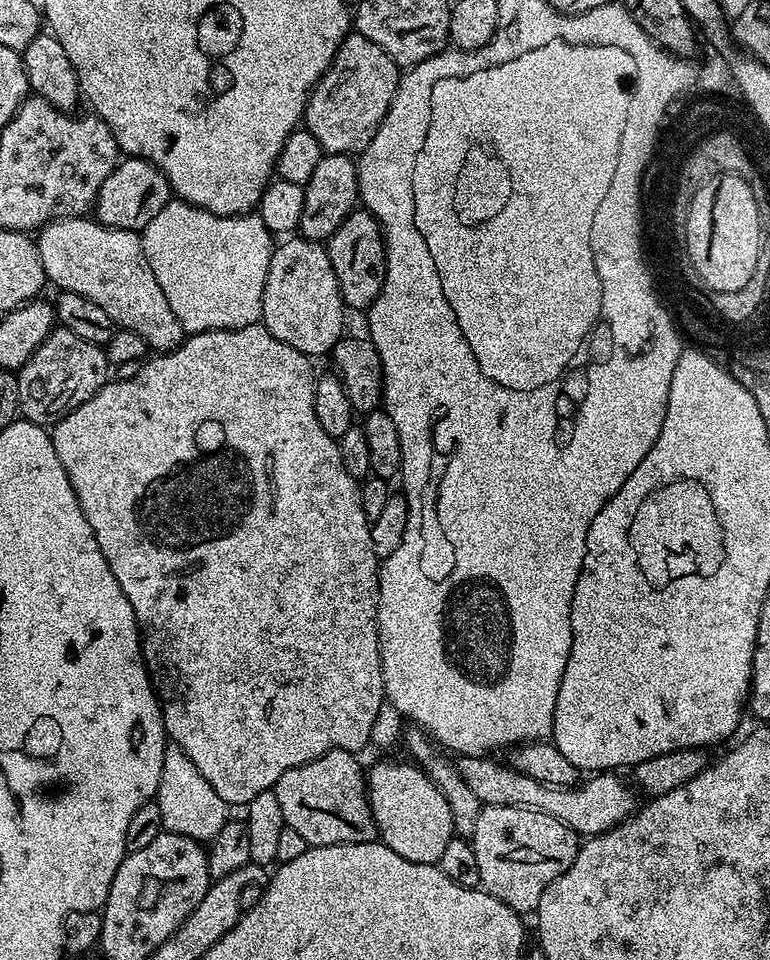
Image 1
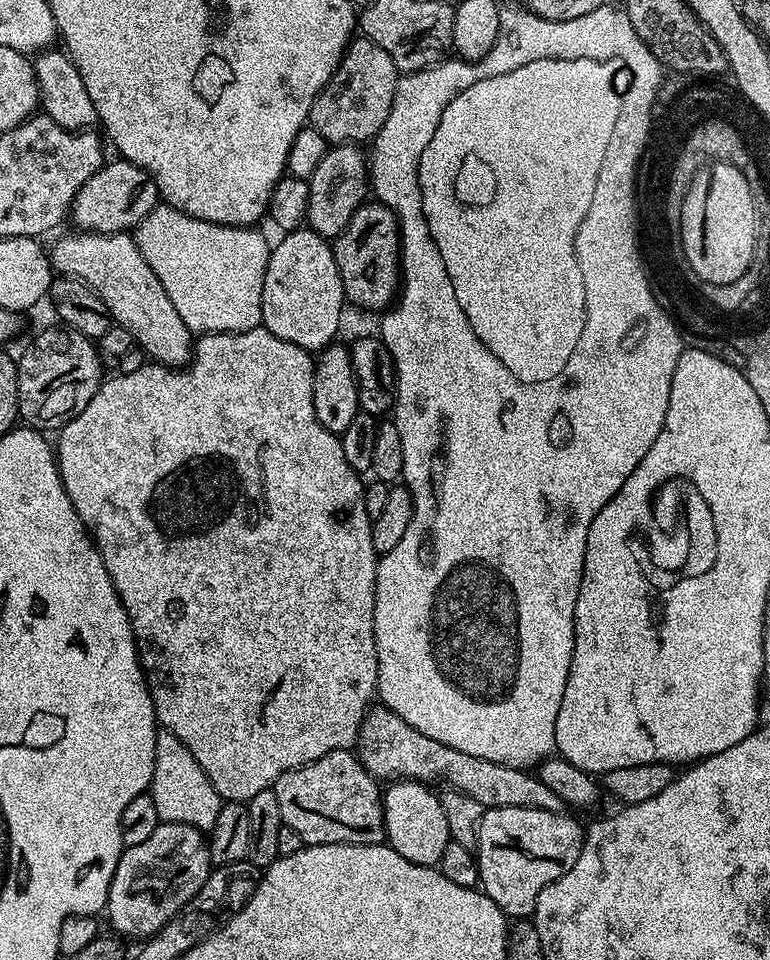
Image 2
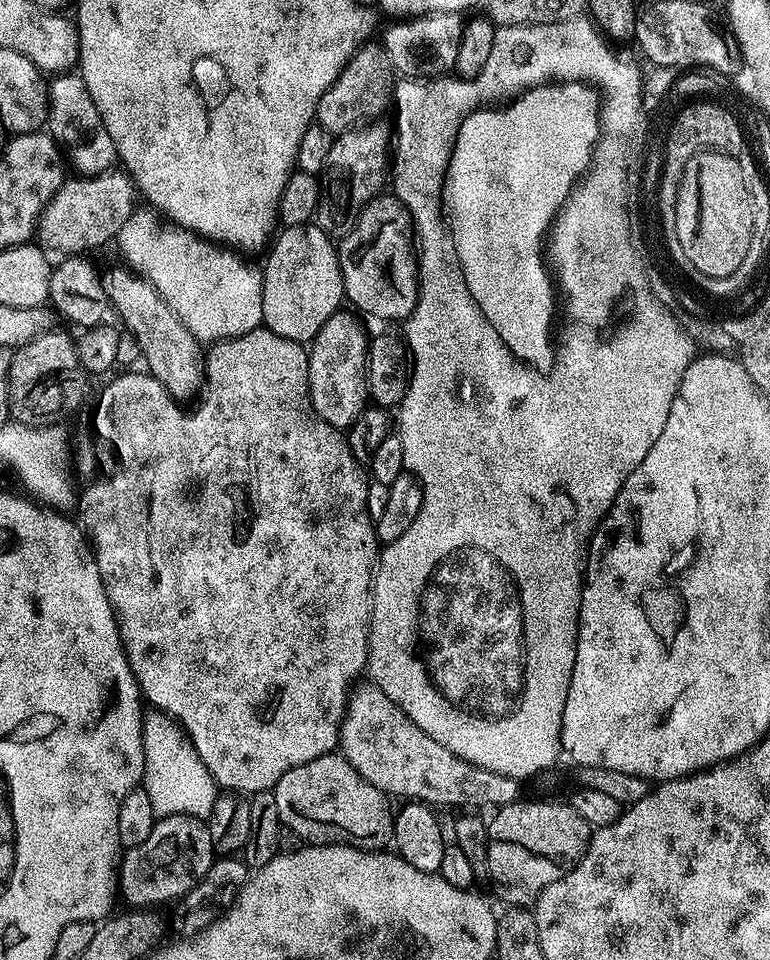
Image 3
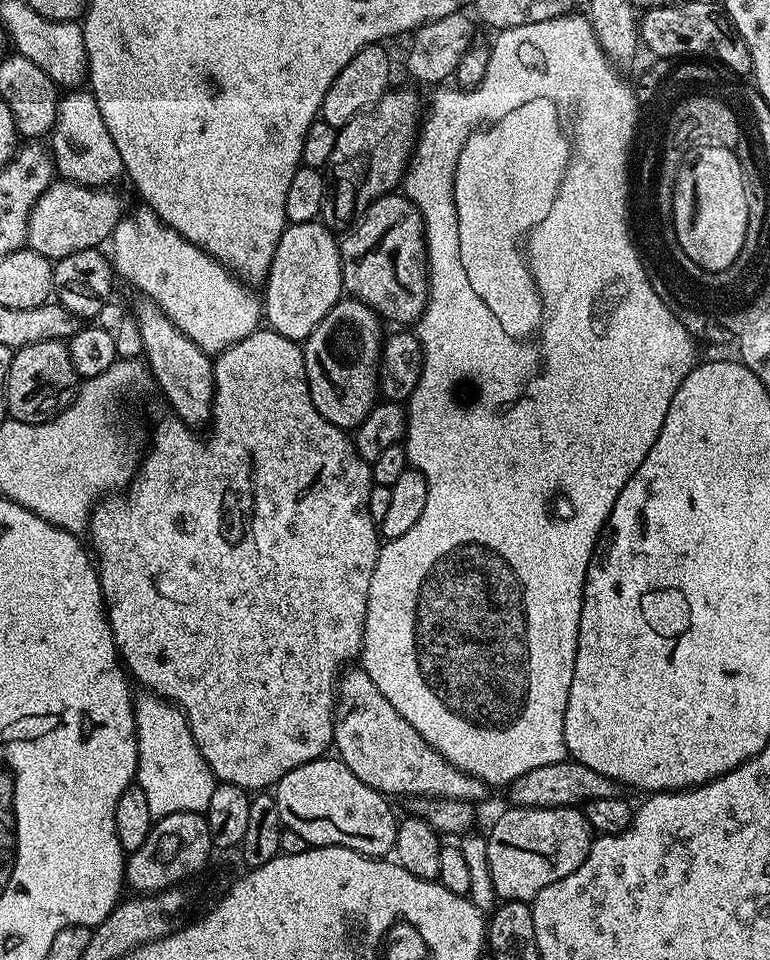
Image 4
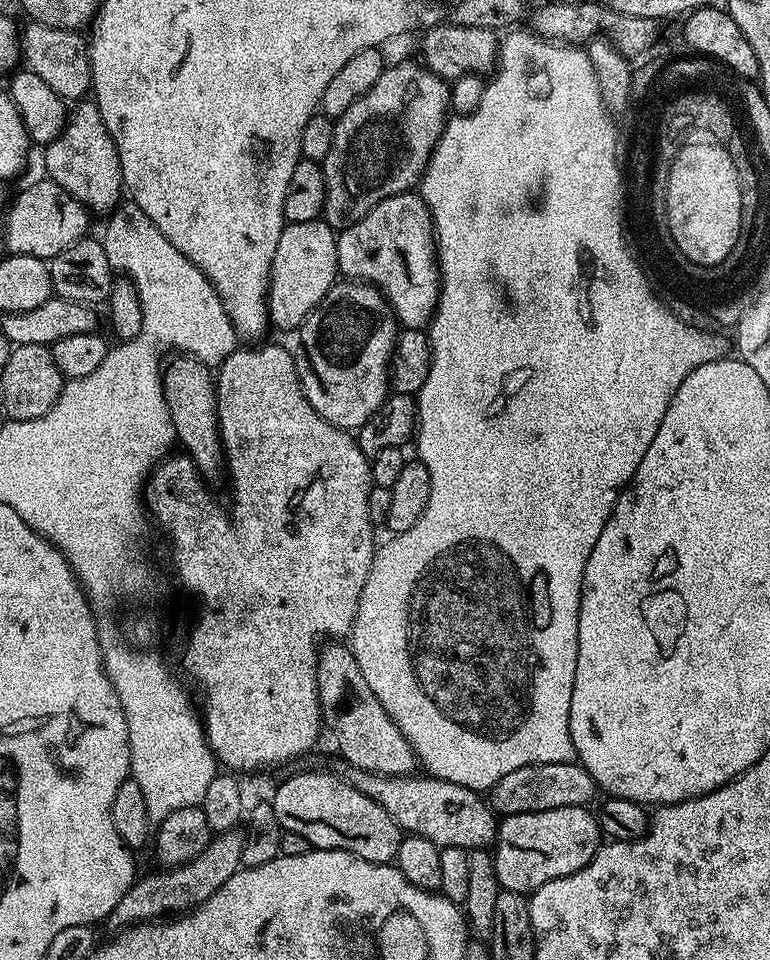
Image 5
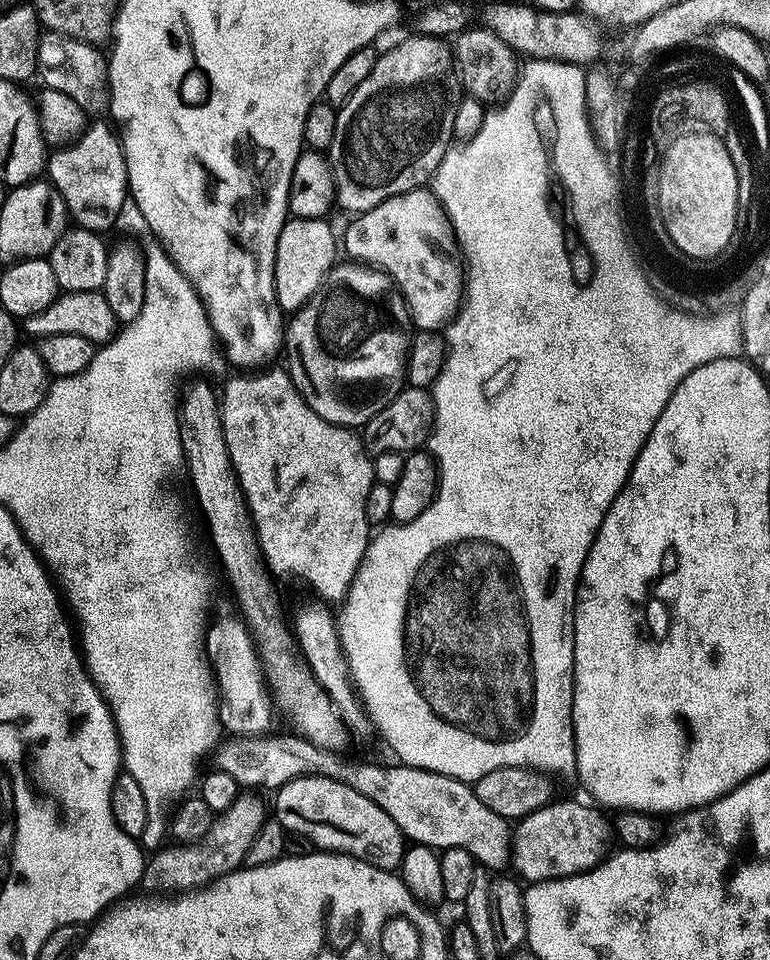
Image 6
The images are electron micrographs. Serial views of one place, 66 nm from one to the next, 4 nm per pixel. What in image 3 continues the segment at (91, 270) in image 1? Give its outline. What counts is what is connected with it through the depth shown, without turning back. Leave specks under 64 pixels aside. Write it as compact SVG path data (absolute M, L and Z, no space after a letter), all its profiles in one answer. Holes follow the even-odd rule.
M122 266L112 268L108 273L104 272L102 279L109 305L114 309L115 315L116 312L120 315L119 323L138 342L143 363L148 363L147 371L154 378L158 378L172 395L178 398L195 395L204 383L206 356L202 351L201 341L196 340L194 334L186 330L186 326L182 326L182 318L178 318L178 314L170 310L164 297L160 296L154 285L139 272Z

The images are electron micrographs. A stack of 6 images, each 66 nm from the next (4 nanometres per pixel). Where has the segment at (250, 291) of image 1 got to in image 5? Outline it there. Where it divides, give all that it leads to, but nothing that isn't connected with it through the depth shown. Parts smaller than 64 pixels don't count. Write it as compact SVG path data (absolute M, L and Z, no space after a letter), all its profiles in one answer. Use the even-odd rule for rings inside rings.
M124 202L107 217L108 225L104 228L102 243L106 250L106 258L110 266L127 279L140 291L142 306L142 330L140 332L184 332L184 340L160 340L160 348L165 354L175 350L177 353L192 356L198 354L198 360L209 366L223 364L225 358L238 347L238 337L228 312L224 309L224 301L217 294L212 281L204 277L204 272L186 258L170 243L170 238L150 222L150 218L137 204Z

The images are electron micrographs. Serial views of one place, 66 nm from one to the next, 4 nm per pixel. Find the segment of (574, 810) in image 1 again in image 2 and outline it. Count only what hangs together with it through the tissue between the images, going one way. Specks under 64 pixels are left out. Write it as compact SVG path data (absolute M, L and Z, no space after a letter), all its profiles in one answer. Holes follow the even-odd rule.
M383 706L373 707L364 717L354 751L360 758L361 766L380 782L419 780L422 784L432 786L435 780L445 780L448 783L445 785L457 792L470 794L470 798L474 798L474 802L486 810L518 806L558 812L562 808L558 794L546 790L539 775L523 768L486 762L482 758L474 758L474 754L462 754L462 750L442 746L442 742L426 738L426 734L414 730L410 722L402 722L398 714Z

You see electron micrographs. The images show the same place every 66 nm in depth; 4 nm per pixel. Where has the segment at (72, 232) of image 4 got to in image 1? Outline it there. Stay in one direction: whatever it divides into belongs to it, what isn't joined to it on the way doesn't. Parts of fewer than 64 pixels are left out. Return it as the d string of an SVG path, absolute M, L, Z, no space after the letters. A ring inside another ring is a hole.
M124 158L117 163L110 178L102 182L100 193L96 196L94 216L100 223L111 228L140 232L173 196L172 187L160 169L155 168L148 160Z

